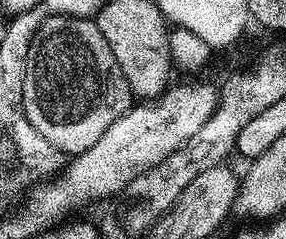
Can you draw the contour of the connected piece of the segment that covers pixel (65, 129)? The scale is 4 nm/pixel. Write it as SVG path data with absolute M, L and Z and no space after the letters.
M47 17L32 36L32 46L26 55L26 67L22 79L22 107L26 119L52 144L53 150L60 149L67 155L75 155L94 147L102 135L106 135L106 127L114 123L134 104L134 98L126 79L122 75L122 67L118 67L118 59L114 59L114 51L110 51L110 43L102 39L102 31L98 31L95 20L86 17Z

